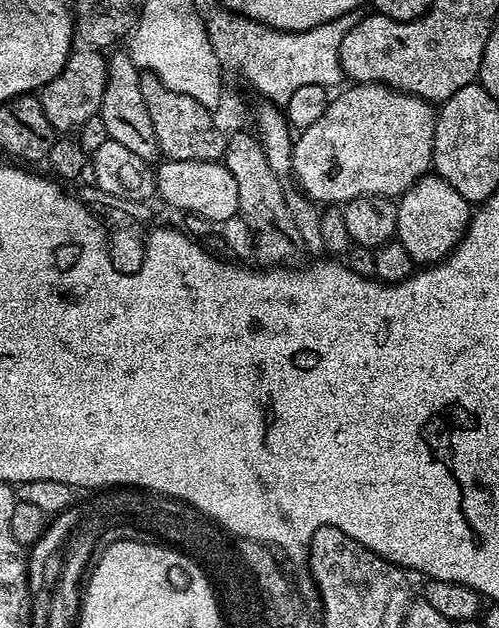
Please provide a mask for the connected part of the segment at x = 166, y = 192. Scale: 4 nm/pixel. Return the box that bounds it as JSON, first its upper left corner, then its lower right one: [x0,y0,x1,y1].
[155,160,239,223]

